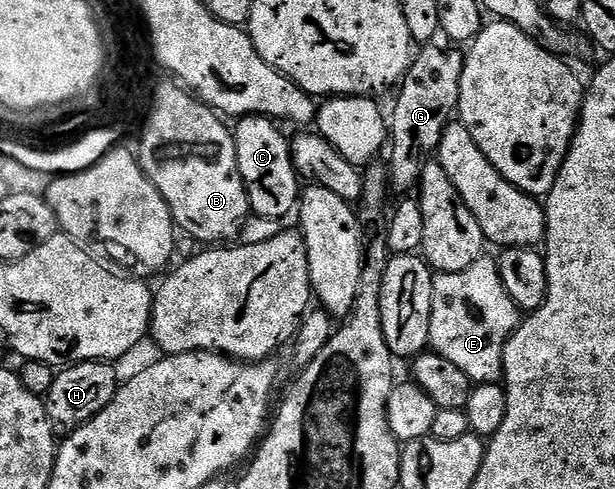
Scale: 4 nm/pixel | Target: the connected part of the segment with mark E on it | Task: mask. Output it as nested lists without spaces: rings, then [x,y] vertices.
[[[483,255],[475,263],[471,263],[471,267],[467,267],[458,273],[437,273],[433,279],[433,306],[431,307],[431,331],[429,332],[430,346],[447,359],[451,359],[451,363],[455,363],[455,367],[459,367],[459,371],[463,371],[475,383],[497,383],[503,377],[503,351],[505,344],[509,342],[509,336],[517,330],[519,324],[519,310],[517,305],[511,299],[511,295],[507,295],[507,287],[503,287],[503,279],[499,275],[499,267],[496,260],[489,255]]]

